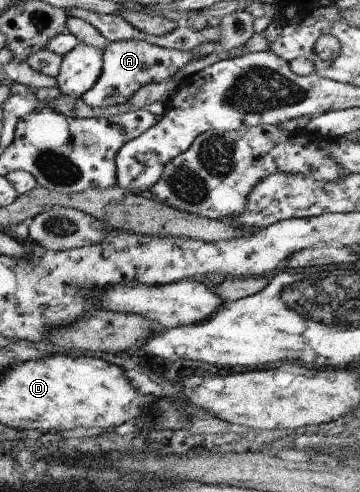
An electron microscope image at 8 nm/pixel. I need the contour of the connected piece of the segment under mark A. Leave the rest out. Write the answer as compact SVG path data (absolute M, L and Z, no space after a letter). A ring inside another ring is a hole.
M124 40L108 42L102 54L102 74L96 84L81 97L92 108L108 108L128 103L132 95L145 84L169 81L172 76L192 60L203 58L212 54L216 42L208 42L202 46L196 46L192 52L169 49L166 47L150 44L146 41Z

